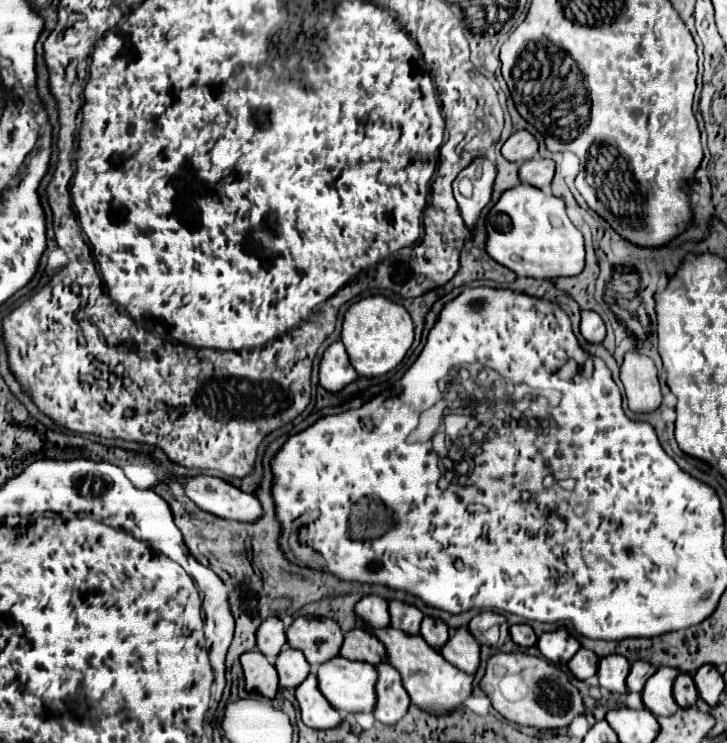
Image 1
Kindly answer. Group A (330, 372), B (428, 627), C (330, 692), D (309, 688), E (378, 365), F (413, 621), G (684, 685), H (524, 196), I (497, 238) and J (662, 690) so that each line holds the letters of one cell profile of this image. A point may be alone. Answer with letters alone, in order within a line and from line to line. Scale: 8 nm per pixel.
A
B
C
D
E
F
G
H I
J

